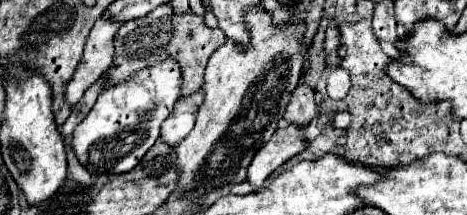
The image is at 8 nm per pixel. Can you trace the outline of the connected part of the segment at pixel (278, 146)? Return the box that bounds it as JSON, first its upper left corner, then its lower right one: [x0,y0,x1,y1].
[248,123,308,187]

